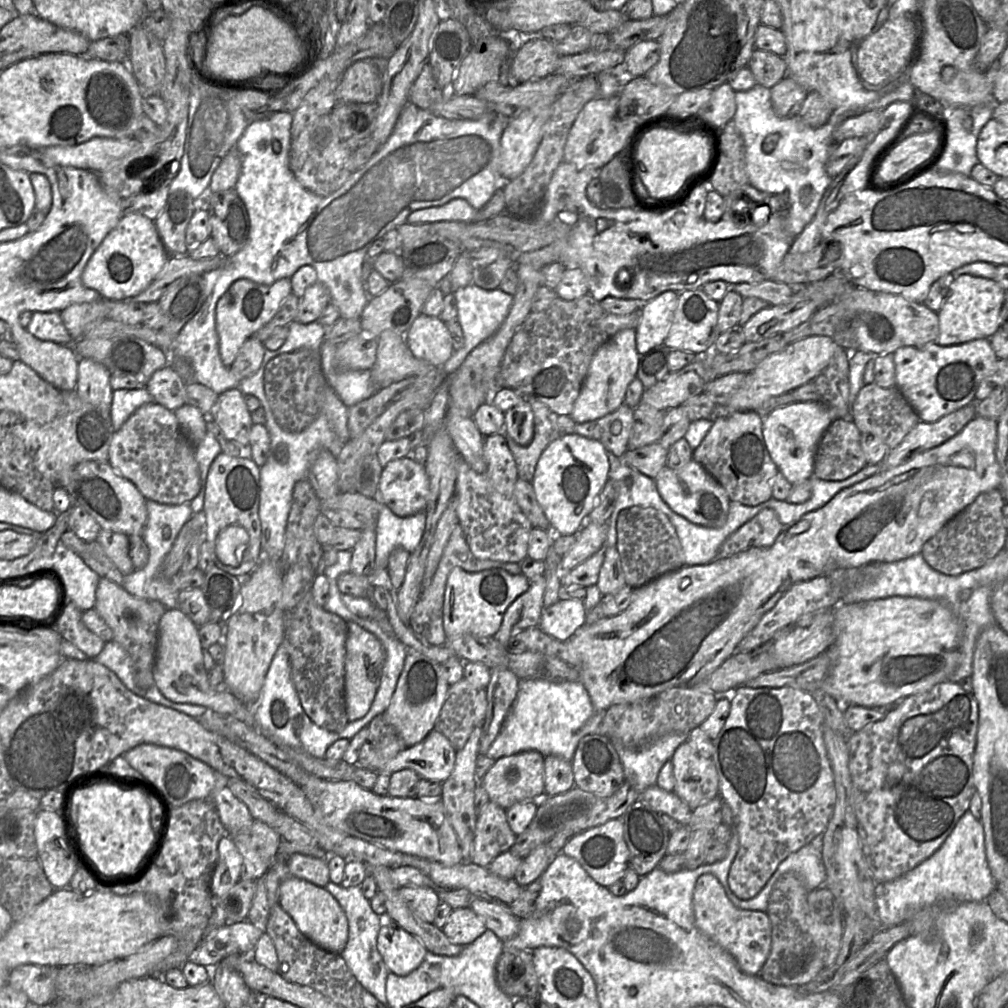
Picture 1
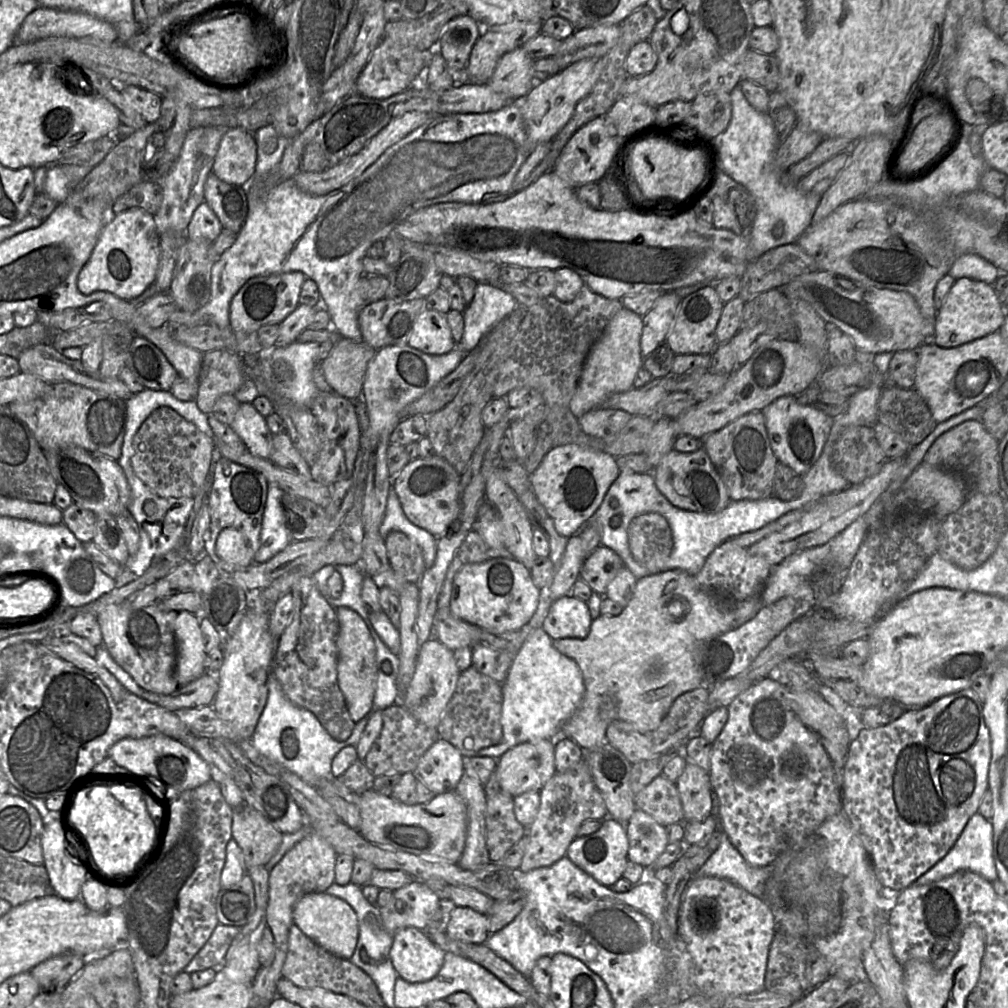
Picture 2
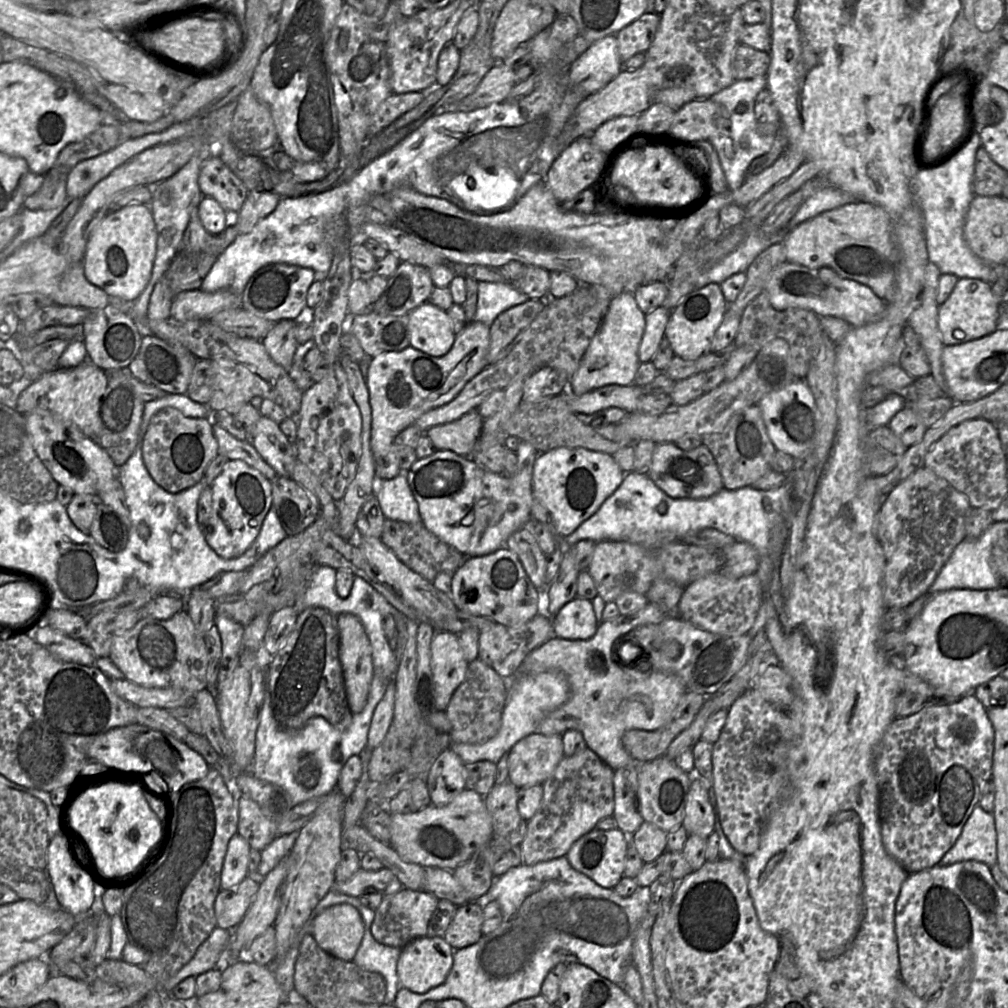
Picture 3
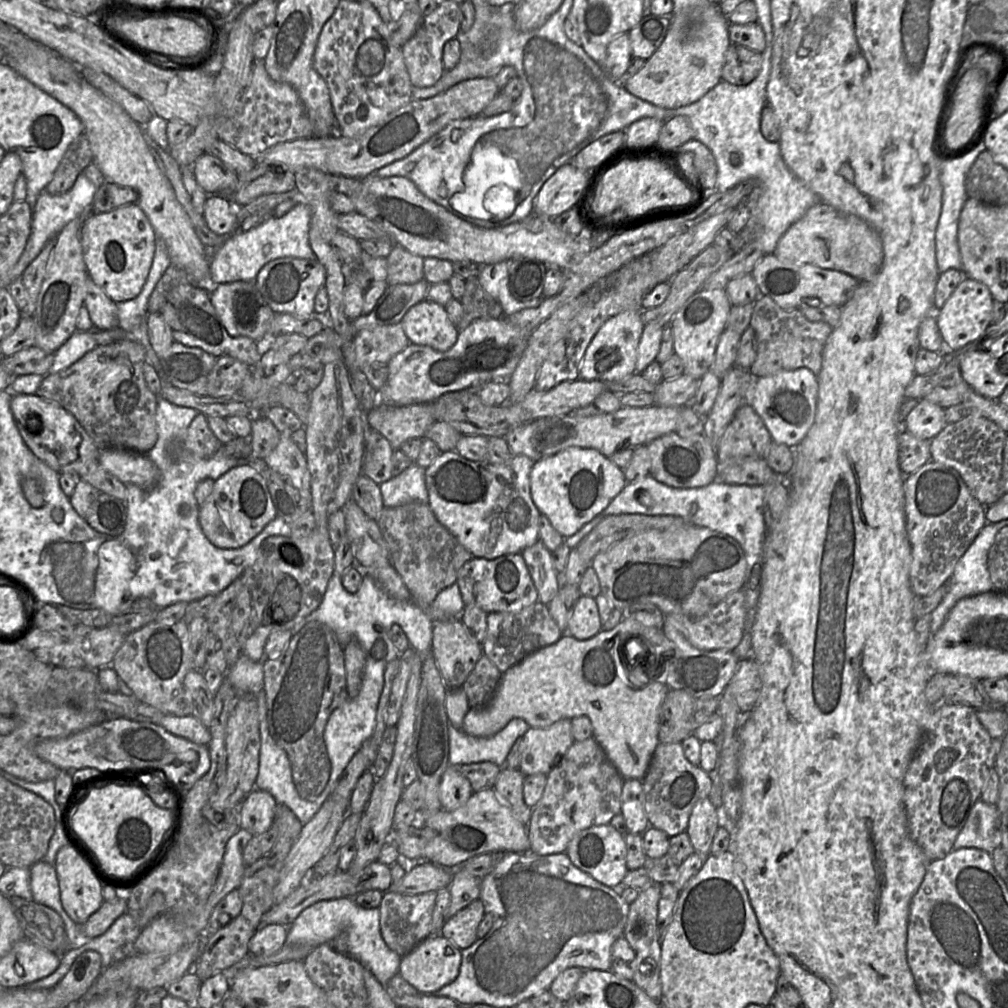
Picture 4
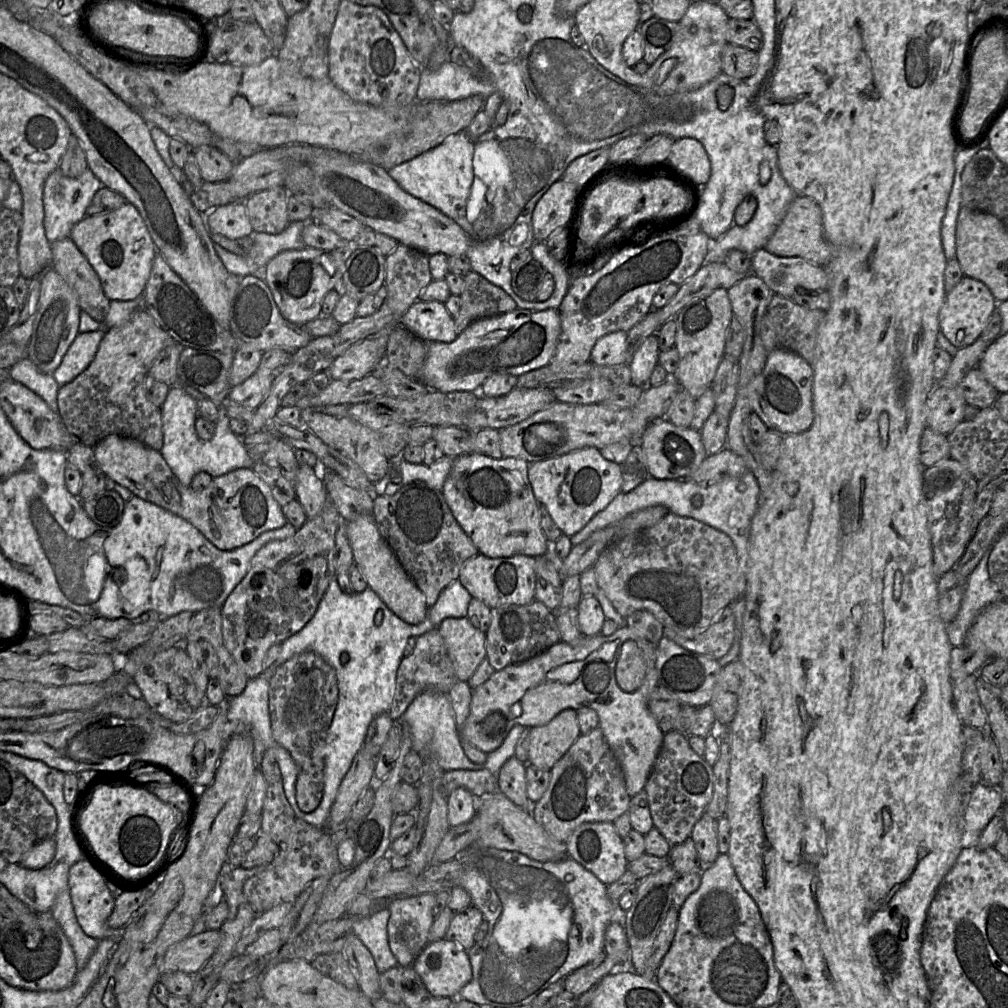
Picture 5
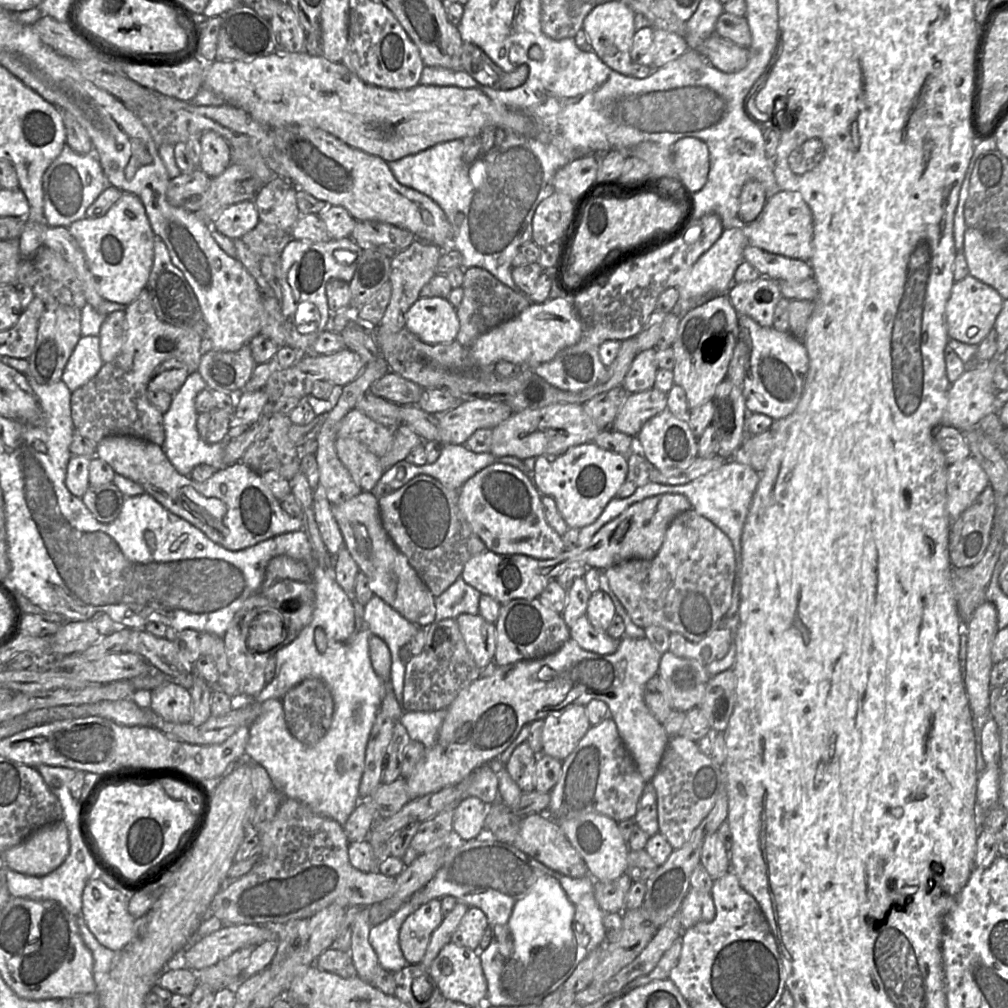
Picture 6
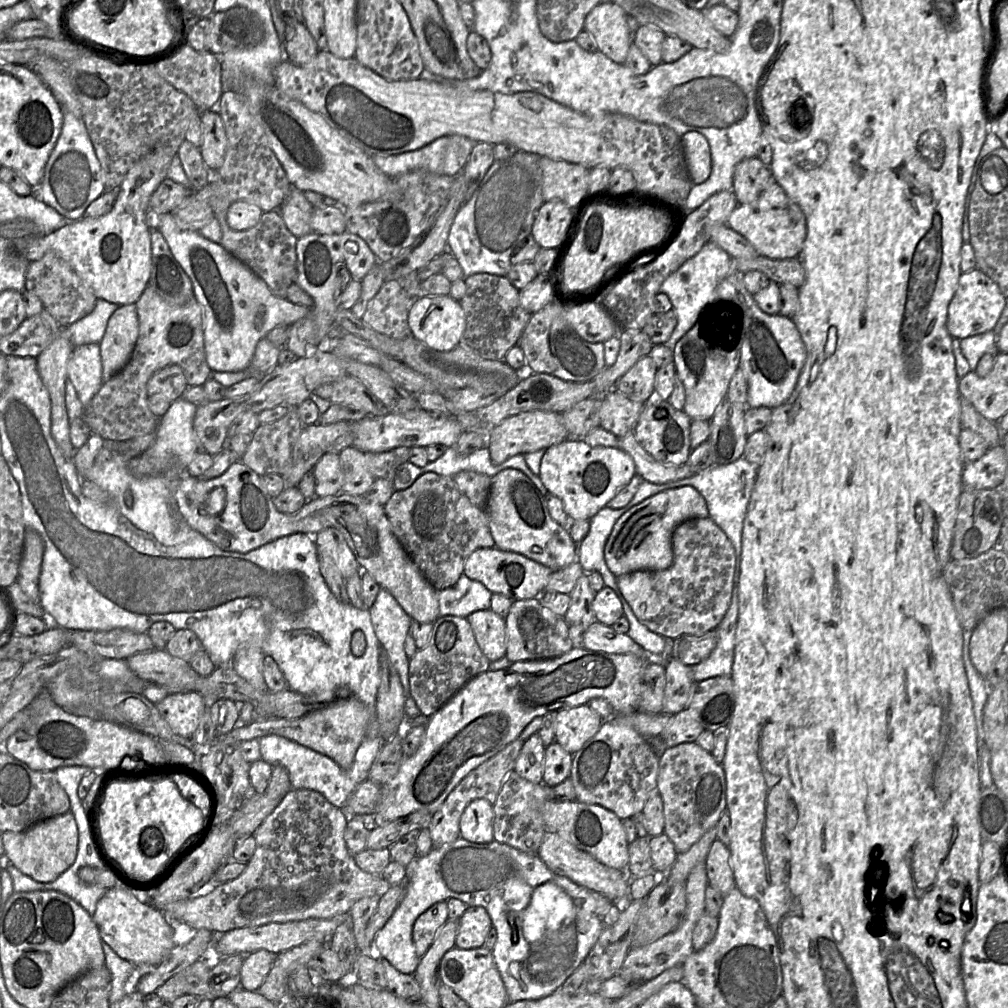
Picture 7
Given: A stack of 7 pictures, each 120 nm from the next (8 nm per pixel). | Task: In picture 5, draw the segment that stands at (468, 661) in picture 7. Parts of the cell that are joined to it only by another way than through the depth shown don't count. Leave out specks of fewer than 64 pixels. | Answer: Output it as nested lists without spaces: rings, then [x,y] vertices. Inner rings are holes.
[[[435,627],[418,637],[412,654],[401,660],[397,670],[395,694],[387,713],[393,721],[401,719],[408,706],[420,693],[433,690],[448,694],[458,682],[459,680],[448,656],[444,640],[438,628]]]

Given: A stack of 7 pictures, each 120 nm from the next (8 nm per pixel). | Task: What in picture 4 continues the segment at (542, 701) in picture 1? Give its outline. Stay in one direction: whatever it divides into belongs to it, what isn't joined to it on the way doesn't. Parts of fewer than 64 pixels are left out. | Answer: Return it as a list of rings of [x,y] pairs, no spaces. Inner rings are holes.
[[[522,718],[512,719],[502,730],[489,737],[475,737],[465,733],[462,729],[454,728],[448,720],[449,726],[449,763],[453,766],[480,762],[493,762],[500,768],[504,767],[508,753],[519,737],[523,737],[529,730],[529,724]]]

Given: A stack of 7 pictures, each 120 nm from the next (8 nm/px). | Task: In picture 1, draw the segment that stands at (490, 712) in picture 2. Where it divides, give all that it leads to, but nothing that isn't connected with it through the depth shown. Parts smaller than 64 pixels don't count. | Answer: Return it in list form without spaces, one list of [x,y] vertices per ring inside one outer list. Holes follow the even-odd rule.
[[[463,678],[450,686],[434,729],[448,738],[459,751],[474,728],[483,727],[487,705],[486,690],[472,686]]]

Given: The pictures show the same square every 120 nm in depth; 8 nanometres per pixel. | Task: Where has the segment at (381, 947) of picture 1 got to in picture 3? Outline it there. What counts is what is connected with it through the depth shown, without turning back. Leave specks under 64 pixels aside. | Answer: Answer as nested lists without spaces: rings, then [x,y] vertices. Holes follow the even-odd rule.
[[[444,937],[413,940],[401,949],[397,961],[400,985],[424,993],[442,984],[452,968],[454,950]]]

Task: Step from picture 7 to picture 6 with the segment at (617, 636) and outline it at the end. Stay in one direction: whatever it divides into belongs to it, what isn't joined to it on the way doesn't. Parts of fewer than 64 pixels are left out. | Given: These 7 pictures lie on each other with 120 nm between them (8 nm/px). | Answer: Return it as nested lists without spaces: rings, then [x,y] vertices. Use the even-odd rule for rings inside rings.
[[[585,615],[569,628],[569,636],[580,648],[601,655],[613,654],[619,644],[619,640],[608,636],[606,631],[594,629]]]

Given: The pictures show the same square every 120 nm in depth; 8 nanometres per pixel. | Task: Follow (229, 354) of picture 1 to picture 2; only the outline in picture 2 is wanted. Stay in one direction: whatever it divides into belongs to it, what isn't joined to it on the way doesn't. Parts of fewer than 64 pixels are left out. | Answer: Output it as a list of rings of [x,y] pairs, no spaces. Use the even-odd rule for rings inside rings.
[[[293,271],[249,279],[231,300],[230,328],[234,331],[251,332],[263,325],[280,324],[299,305],[299,294],[306,278],[302,272]]]

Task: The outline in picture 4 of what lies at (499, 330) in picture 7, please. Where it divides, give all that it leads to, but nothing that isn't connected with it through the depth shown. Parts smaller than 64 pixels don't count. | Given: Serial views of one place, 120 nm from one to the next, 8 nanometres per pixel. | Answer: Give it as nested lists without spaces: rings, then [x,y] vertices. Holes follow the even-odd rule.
[[[477,277],[465,280],[465,293],[459,301],[462,304],[463,314],[456,326],[458,332],[478,319],[504,317],[500,303],[484,291]]]

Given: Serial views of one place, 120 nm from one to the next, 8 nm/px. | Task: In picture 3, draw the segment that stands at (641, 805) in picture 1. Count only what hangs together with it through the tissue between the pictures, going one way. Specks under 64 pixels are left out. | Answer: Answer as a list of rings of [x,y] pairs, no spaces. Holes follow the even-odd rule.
[[[647,821],[629,836],[645,863],[654,861],[667,851],[668,833]]]

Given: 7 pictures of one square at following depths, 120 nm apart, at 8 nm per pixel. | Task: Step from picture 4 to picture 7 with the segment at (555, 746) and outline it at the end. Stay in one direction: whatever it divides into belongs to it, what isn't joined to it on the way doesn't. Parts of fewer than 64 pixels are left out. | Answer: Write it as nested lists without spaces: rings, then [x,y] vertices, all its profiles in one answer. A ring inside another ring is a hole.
[[[587,704],[560,711],[555,719],[555,742],[575,754],[600,729],[603,719]]]

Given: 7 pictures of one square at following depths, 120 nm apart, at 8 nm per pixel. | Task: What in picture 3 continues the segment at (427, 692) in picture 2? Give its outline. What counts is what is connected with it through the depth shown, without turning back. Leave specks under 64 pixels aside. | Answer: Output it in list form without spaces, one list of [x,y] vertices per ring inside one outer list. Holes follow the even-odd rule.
[[[436,631],[431,642],[431,669],[435,684],[435,705],[437,711],[445,711],[447,709],[454,692],[464,681],[470,663],[465,659],[458,639],[458,634]]]

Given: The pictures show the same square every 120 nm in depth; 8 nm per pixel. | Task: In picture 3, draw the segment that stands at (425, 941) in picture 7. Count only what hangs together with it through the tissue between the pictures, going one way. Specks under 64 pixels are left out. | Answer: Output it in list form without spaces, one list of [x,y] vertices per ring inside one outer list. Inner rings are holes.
[[[403,887],[392,895],[384,895],[375,910],[375,918],[371,925],[373,937],[381,944],[404,948],[417,938],[427,936],[428,924],[439,899],[426,891],[415,891]]]

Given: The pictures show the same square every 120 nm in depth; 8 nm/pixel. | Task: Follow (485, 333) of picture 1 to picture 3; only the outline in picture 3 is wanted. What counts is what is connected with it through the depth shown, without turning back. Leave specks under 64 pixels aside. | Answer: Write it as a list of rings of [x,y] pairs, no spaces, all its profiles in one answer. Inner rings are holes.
[[[478,282],[478,301],[474,322],[490,326],[499,314],[528,301],[529,297],[507,282]]]

